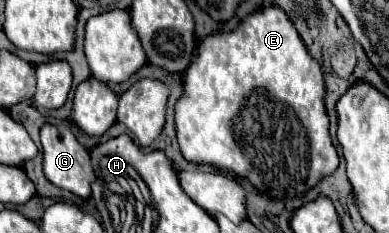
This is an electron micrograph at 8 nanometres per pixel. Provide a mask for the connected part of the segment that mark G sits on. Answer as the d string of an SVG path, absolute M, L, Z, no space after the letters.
M44 124L40 130L40 142L42 142L46 178L62 190L68 190L80 198L88 198L90 196L90 184L94 182L94 170L90 164L88 150L62 124Z

